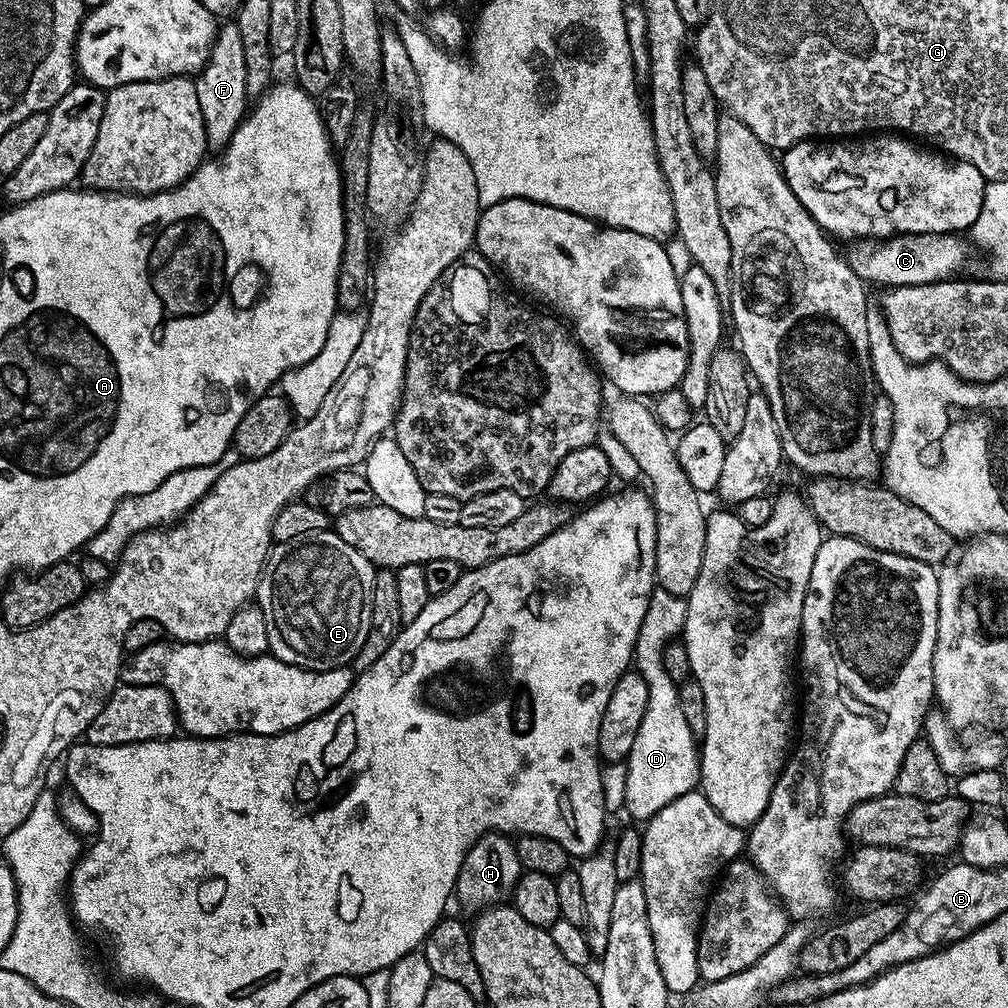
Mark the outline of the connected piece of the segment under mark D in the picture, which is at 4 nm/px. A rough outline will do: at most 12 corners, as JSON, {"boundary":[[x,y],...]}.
{"boundary":[[648,597],[634,668],[646,715],[626,761],[623,811],[651,820],[697,791],[698,737],[664,651],[688,602]]}

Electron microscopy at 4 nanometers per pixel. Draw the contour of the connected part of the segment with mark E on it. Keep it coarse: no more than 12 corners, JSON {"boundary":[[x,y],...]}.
{"boundary":[[334,530],[269,551],[268,652],[355,661],[377,569]]}

